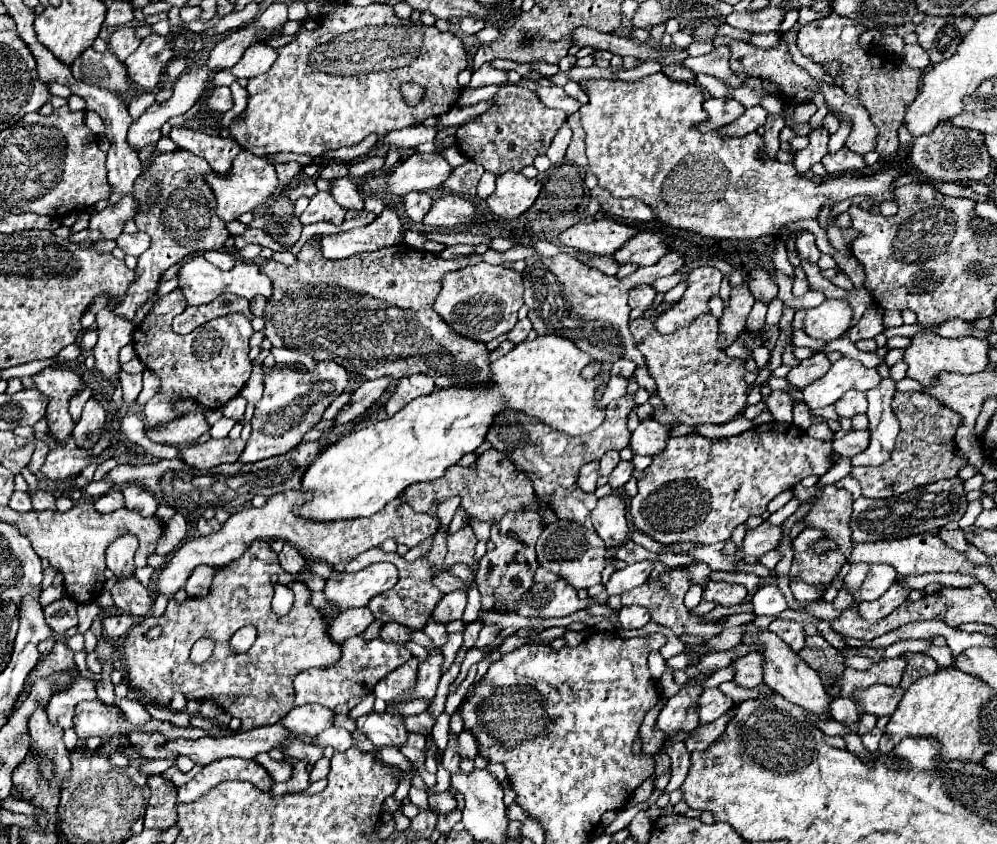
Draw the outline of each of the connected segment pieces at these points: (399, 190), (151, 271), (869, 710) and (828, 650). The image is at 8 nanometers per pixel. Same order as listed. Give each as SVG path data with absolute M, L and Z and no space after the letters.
M415 152L411 158L397 164L391 174L369 176L361 188L365 194L405 196L411 190L427 192L441 186L451 172L453 166L443 156Z
M175 150L175 152L155 156L151 166L147 166L145 172L135 180L135 186L133 186L135 198L147 198L147 190L151 186L161 186L161 196L159 196L159 206L153 206L151 210L147 210L147 214L139 214L139 218L135 220L137 228L151 236L151 248L139 256L139 264L135 268L137 280L131 284L127 298L115 308L117 316L123 316L133 322L139 306L149 302L157 292L159 276L167 268L183 262L193 254L205 254L209 250L223 248L225 240L229 238L229 232L223 220L217 218L215 198L207 182L203 182L203 174L209 174L209 172L211 168L207 160L187 150Z
M875 684L865 690L855 690L853 698L855 704L861 708L863 714L873 714L873 716L891 716L899 704L899 698L903 696L903 690L899 686L883 686Z
M807 636L807 644L799 650L799 656L813 670L817 670L817 674L823 680L823 684L827 686L827 692L833 698L837 698L839 688L829 686L829 682L831 682L831 678L839 676L841 670L845 670L845 666L843 666L843 654L839 650L835 650L823 636Z

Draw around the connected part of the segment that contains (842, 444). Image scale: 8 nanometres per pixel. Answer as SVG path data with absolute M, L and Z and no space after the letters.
M853 430L847 436L833 440L833 452L839 456L855 456L863 450L867 450L869 442L869 430Z

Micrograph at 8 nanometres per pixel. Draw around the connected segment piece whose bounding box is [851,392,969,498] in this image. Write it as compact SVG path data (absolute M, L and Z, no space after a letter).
M897 392L891 402L891 410L901 424L891 458L881 466L859 466L851 470L851 476L861 484L865 498L891 498L907 490L933 484L941 478L955 478L957 472L969 464L967 456L955 444L955 432L963 420L931 394Z

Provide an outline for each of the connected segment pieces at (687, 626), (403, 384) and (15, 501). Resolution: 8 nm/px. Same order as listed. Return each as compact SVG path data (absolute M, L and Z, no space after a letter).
M675 568L675 570L669 570L667 574L661 574L657 580L651 580L649 584L645 582L643 586L637 586L635 590L629 590L627 594L621 596L623 604L631 606L631 604L641 604L645 606L649 612L651 612L651 620L673 630L675 636L681 636L681 634L689 634L689 636L699 636L703 640L711 640L715 638L715 634L721 634L717 628L705 628L707 620L703 616L697 616L697 614L691 614L689 608L685 608L685 592L689 590L691 586L691 576L681 570L681 568Z
M415 374L411 378L401 378L397 382L397 388L391 392L391 398L385 402L385 412L387 416L397 414L403 406L407 406L411 400L431 394L435 388L433 378L431 376L423 376L423 374Z
M15 492L15 494L11 496L9 506L11 506L15 512L21 512L21 514L33 510L33 504L31 504L31 498L29 498L27 492Z

